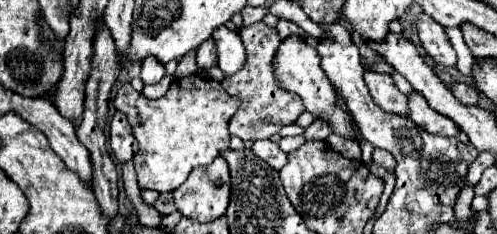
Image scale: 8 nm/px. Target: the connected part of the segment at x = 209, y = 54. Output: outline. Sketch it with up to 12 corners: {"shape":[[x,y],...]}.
{"shape":[[212,39],[200,45],[198,67],[208,69],[218,63],[216,45]]}

